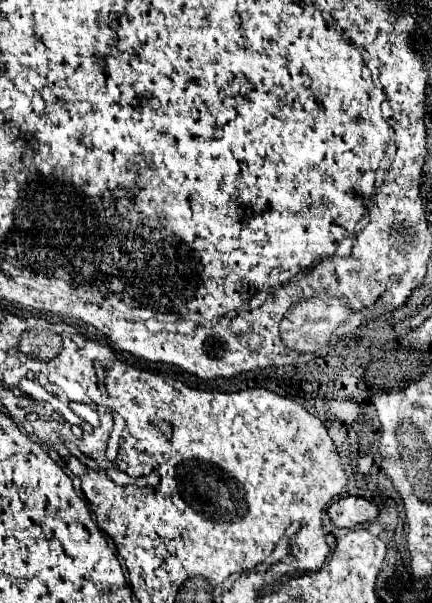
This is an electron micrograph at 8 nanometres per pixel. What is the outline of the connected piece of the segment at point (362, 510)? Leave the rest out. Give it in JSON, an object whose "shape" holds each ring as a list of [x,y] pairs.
{"shape":[[[347,496],[341,498],[339,502],[331,504],[329,508],[329,516],[333,520],[335,526],[341,528],[355,528],[357,524],[365,524],[375,520],[379,514],[377,506],[365,498],[357,498],[357,496]]]}

